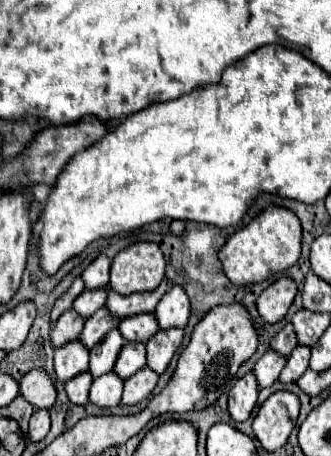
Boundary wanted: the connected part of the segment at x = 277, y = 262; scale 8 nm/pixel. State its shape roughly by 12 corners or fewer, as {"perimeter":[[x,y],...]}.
{"perimeter":[[267,206],[219,250],[233,284],[287,270],[299,218]]}

